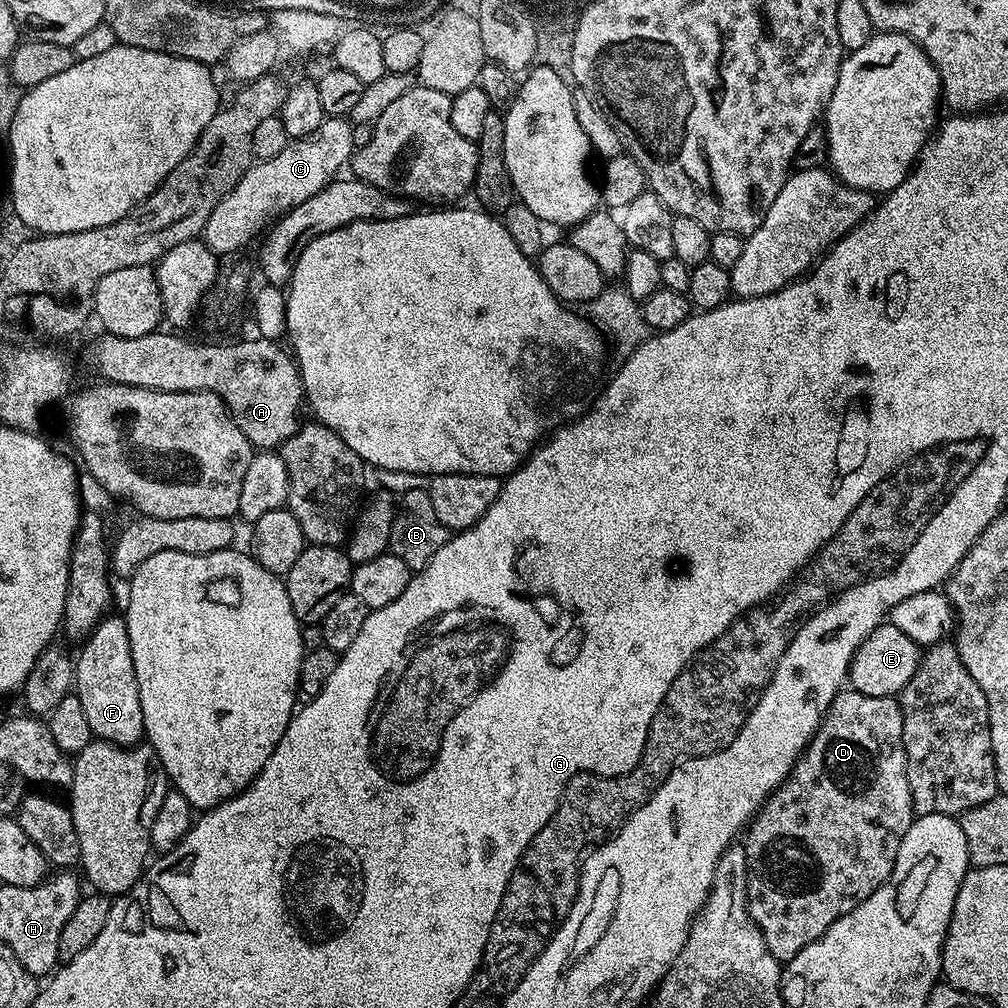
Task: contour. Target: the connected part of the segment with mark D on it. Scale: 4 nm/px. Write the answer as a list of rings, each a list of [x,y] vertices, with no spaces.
[[[841,690],[834,698],[832,705],[829,706],[816,733],[809,740],[808,747],[796,760],[792,773],[764,801],[764,805],[761,806],[746,829],[748,840],[745,839],[743,845],[744,852],[748,856],[748,913],[758,926],[760,933],[766,938],[766,946],[770,950],[770,954],[774,954],[774,958],[781,962],[792,960],[794,954],[798,954],[798,950],[802,950],[813,944],[818,938],[822,938],[822,934],[826,934],[826,930],[830,930],[830,926],[834,926],[834,922],[842,914],[854,910],[854,906],[858,906],[866,898],[870,898],[870,894],[874,894],[874,890],[878,890],[878,886],[882,886],[890,878],[898,858],[898,846],[902,846],[902,838],[906,838],[913,822],[912,795],[908,781],[908,760],[904,756],[904,743],[902,742],[902,710],[899,699]]]

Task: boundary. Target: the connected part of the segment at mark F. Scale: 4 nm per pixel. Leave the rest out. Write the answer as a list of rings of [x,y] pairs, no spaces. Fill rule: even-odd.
[[[109,614],[79,645],[80,657],[74,660],[74,695],[82,702],[82,710],[86,713],[86,722],[90,722],[90,730],[97,740],[107,740],[110,744],[131,746],[145,739],[144,719],[142,718],[142,702],[138,694],[138,678],[134,674],[134,658],[130,654],[130,634],[128,622],[123,615]]]

